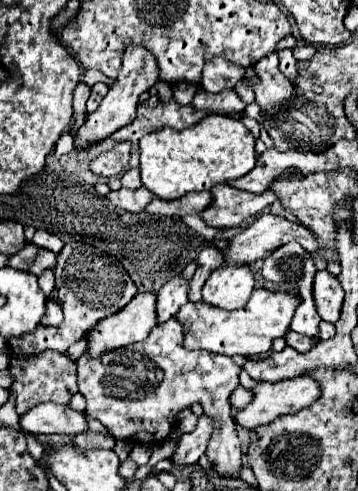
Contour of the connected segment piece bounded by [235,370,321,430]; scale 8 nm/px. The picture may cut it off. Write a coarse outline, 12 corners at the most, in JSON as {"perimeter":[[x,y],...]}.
{"perimeter":[[241,370],[241,386],[253,402],[235,414],[245,428],[269,424],[319,400],[311,376],[277,384],[253,382]]}

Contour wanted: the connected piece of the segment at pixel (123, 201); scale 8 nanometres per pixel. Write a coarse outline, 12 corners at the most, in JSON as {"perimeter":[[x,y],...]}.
{"perimeter":[[147,188],[109,192],[113,206],[143,212],[153,200]]}

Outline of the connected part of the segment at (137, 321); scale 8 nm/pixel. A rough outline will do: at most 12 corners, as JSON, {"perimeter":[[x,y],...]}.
{"perimeter":[[155,292],[137,294],[93,328],[89,352],[143,342],[155,324]]}

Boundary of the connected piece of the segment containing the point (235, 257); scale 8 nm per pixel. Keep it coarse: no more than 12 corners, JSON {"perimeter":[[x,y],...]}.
{"perimeter":[[257,216],[223,250],[251,264],[287,242],[321,252],[313,232],[283,216]]}

